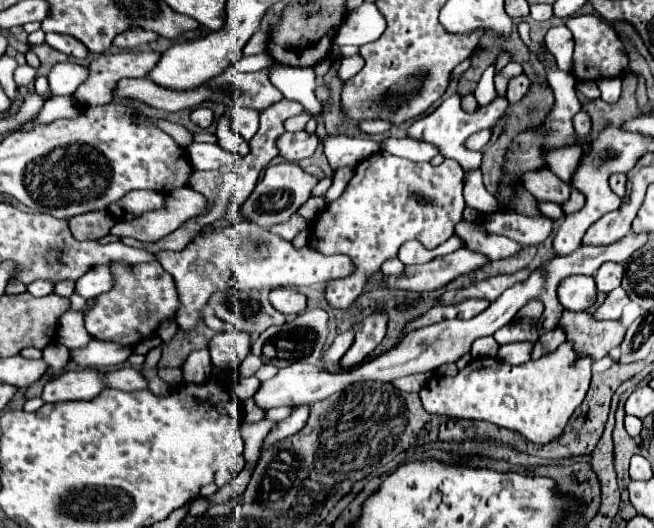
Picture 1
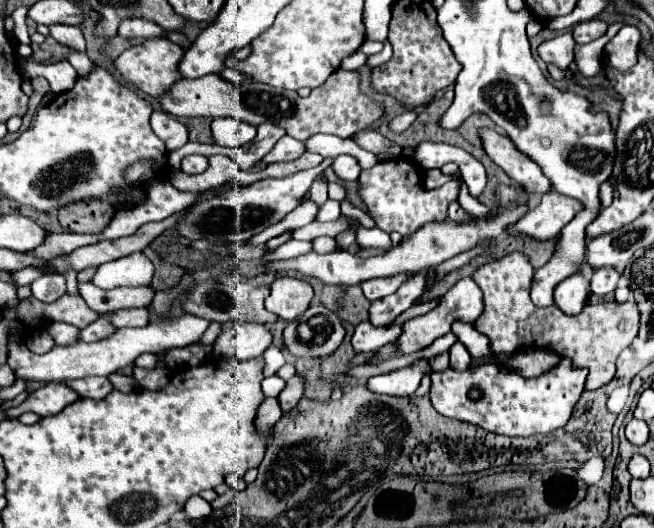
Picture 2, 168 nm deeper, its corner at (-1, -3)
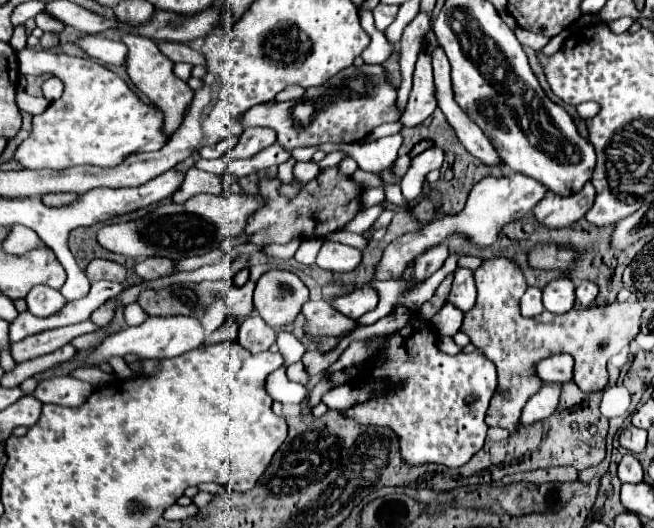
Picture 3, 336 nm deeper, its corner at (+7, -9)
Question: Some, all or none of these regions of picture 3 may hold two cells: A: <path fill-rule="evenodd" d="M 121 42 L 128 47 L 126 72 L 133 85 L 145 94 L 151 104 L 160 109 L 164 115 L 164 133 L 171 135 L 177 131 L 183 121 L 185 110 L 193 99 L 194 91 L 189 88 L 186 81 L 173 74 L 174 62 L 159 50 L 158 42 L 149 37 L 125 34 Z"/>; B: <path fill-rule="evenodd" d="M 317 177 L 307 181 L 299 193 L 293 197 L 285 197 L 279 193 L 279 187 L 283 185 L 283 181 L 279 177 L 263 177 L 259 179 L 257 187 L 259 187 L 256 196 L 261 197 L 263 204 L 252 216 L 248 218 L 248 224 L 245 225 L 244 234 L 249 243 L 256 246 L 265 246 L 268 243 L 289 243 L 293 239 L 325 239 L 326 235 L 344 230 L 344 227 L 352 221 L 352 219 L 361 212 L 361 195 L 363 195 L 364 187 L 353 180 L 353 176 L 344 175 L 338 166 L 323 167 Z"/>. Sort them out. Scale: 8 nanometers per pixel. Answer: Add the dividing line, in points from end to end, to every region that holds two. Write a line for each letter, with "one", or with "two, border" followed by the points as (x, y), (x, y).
A: one
B: one

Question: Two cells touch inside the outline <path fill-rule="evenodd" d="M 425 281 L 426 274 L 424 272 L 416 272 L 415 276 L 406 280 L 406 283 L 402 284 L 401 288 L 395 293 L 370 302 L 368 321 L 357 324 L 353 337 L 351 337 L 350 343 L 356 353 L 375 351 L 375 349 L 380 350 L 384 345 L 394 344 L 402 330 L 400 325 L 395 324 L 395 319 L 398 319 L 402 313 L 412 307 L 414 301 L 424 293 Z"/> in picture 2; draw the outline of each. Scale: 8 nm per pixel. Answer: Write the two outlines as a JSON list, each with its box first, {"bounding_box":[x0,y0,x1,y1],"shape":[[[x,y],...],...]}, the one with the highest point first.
[{"bounding_box":[369,272,426,328],"shape":[[[416,272],[415,276],[406,280],[398,291],[382,299],[370,302],[369,323],[373,327],[384,328],[395,324],[402,313],[414,305],[414,301],[424,293],[426,274]]]},{"bounding_box":[350,320,401,353],"shape":[[[366,320],[356,325],[350,343],[356,353],[380,350],[384,345],[394,344],[394,341],[399,338],[401,330],[401,326],[398,324],[377,328]]]}]

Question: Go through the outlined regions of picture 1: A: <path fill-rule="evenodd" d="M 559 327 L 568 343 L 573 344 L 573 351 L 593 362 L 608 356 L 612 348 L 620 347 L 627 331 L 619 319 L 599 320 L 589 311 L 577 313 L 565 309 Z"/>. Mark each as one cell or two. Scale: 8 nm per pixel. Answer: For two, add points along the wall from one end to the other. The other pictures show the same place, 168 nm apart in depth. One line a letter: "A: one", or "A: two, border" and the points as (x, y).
A: one

